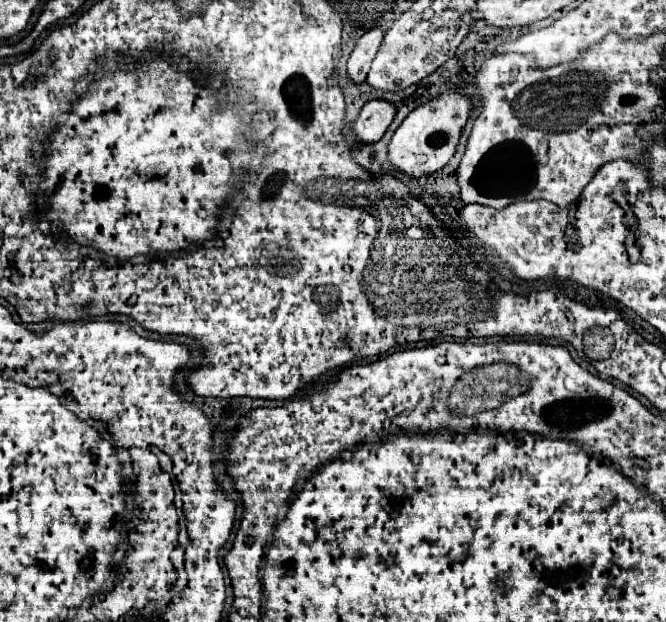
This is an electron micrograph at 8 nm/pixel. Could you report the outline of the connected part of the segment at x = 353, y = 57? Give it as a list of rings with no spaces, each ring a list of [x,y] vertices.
[[[372,28],[356,42],[352,54],[348,56],[348,66],[346,66],[346,74],[354,84],[360,84],[366,80],[370,64],[378,52],[380,40],[382,40],[382,30]]]

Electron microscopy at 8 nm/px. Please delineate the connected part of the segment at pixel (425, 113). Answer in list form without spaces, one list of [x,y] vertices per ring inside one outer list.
[[[444,92],[440,96],[436,96],[430,104],[424,104],[420,108],[416,108],[414,112],[410,112],[404,122],[398,126],[398,130],[394,132],[390,144],[388,144],[388,160],[390,164],[418,180],[424,182],[428,176],[432,176],[436,170],[444,168],[448,164],[448,160],[454,156],[458,138],[460,138],[460,130],[468,120],[472,102],[458,94],[458,92]]]

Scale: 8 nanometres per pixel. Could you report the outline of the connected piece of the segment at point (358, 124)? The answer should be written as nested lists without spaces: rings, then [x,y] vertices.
[[[370,100],[358,114],[352,132],[358,142],[362,144],[374,144],[378,142],[384,132],[388,130],[390,122],[394,120],[394,106],[384,100]]]

